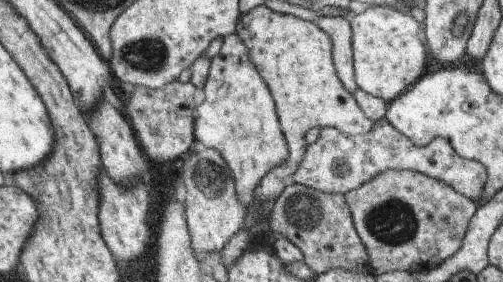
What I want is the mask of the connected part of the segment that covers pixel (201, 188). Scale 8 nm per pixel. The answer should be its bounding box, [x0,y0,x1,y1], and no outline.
[183,147,249,260]

